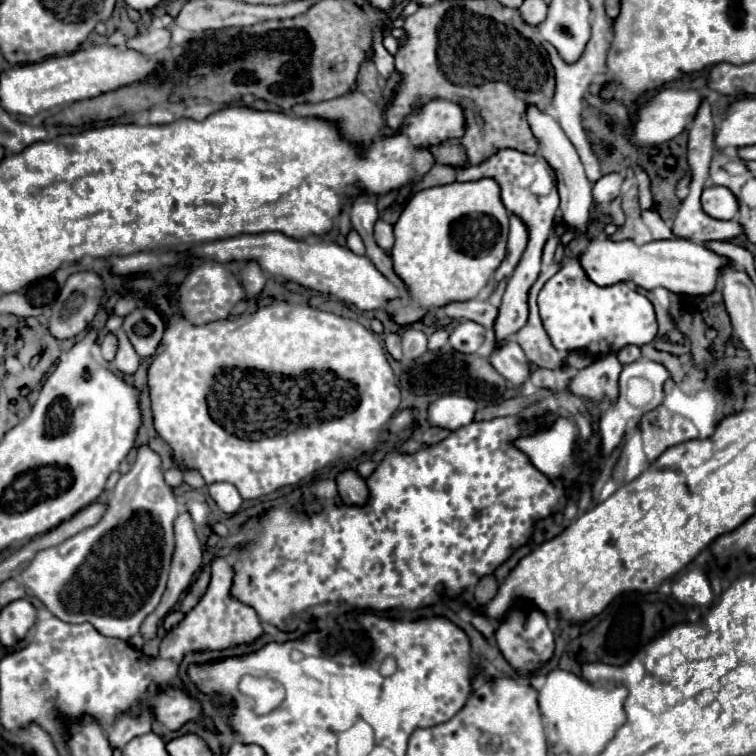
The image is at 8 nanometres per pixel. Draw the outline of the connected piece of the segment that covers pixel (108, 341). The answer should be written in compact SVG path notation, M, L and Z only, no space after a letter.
M108 333L108 335L104 337L104 341L102 341L102 357L104 357L106 361L112 361L114 355L116 355L116 347L118 347L116 335Z

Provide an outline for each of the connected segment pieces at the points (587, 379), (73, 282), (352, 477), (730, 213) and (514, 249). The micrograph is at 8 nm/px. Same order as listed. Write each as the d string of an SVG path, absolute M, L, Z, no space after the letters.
M608 353L596 359L590 367L578 371L578 375L570 381L570 391L582 397L604 395L606 399L614 399L618 395L618 375L622 371L622 363L614 353Z
M80 271L68 277L50 317L50 333L56 339L70 339L84 331L104 297L104 283L94 271Z
M342 471L336 479L338 483L338 495L344 505L366 505L368 503L368 487L362 477L358 477L356 471Z
M706 187L702 191L702 207L714 219L734 219L738 213L738 201L726 187Z
M510 215L510 237L508 237L508 249L506 249L506 257L502 261L502 265L496 269L496 281L494 281L494 289L498 289L500 281L510 277L524 253L528 245L528 225L522 223L522 219L518 215Z

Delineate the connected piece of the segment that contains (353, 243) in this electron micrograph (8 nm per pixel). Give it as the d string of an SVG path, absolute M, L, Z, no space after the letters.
M354 229L348 233L346 243L348 243L348 249L354 251L356 255L362 255L362 253L364 253L364 241L362 241L362 237L360 237Z

